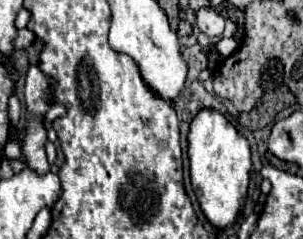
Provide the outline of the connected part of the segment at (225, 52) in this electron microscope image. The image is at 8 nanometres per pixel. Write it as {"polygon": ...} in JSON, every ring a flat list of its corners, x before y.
{"polygon":[[221,38,219,42,209,44,207,50,213,50,213,48,215,48,221,56,229,56,229,54,233,54,233,52,237,50,237,46,239,46,239,44,237,44,233,38]]}

